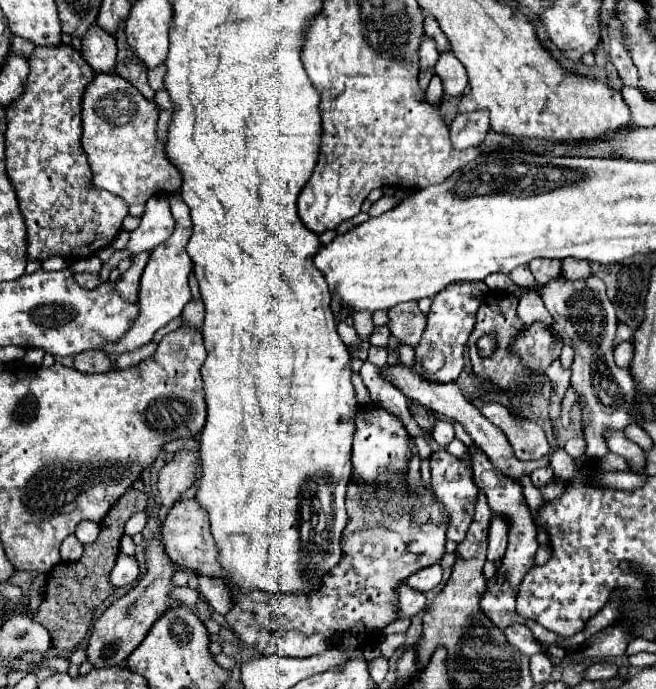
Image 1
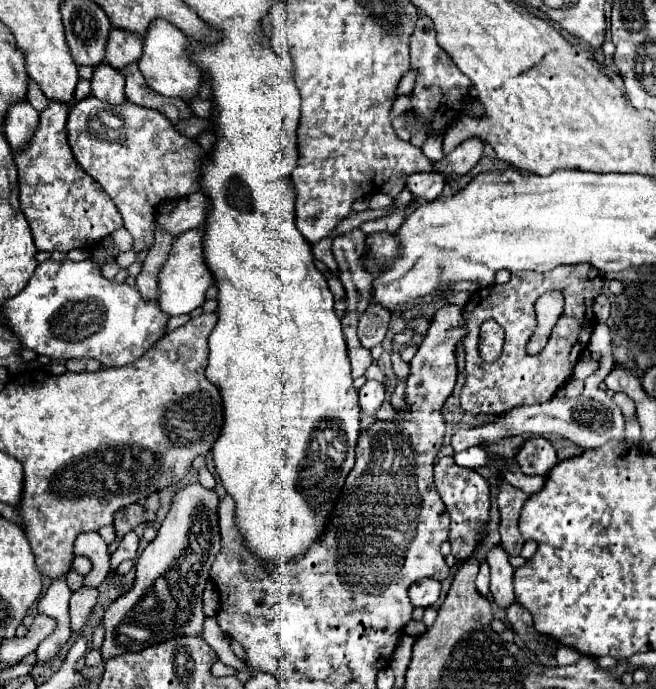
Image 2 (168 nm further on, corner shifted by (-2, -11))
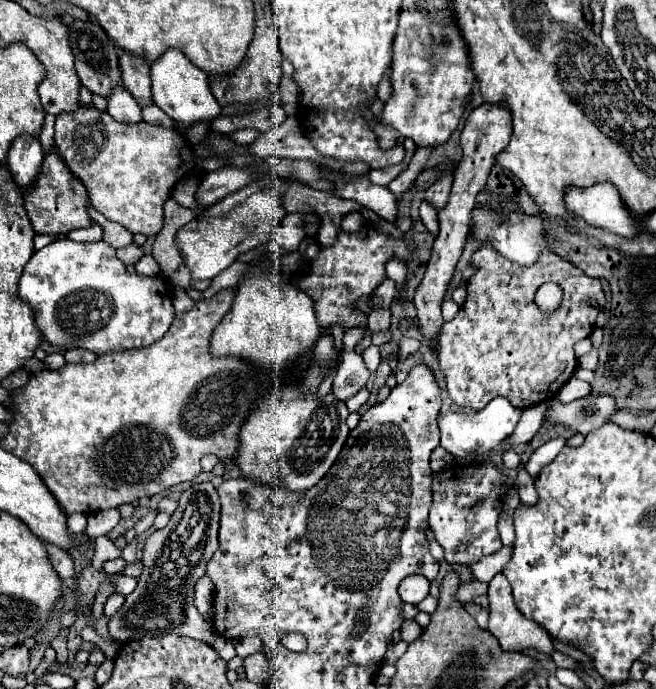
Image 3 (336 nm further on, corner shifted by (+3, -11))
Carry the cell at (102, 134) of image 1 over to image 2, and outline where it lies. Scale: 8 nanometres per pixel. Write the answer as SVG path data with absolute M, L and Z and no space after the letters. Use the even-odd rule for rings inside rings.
M92 94L72 106L66 128L78 164L122 212L124 228L134 238L132 250L148 250L154 244L152 222L156 208L162 202L186 198L198 190L198 160L206 154L202 146L176 132L162 112L132 102L108 104Z

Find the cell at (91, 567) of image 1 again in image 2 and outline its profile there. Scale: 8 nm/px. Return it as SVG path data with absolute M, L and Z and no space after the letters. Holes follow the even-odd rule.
M130 504L126 508L122 508L120 512L114 514L114 528L116 528L116 540L108 546L108 552L114 552L118 548L118 544L122 542L122 538L134 530L138 524L142 524L144 520L148 520L148 510L140 504Z

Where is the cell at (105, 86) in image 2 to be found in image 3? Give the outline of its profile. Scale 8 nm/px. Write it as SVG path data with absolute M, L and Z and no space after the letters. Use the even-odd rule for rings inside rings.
M117 88L115 92L111 92L111 96L107 98L107 112L123 124L139 124L143 120L141 106L125 88Z

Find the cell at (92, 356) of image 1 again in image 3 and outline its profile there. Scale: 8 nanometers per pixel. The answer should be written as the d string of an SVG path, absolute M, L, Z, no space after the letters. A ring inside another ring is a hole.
M71 348L71 350L67 350L67 352L63 352L63 356L65 356L65 360L67 362L71 362L71 364L83 364L83 362L93 362L97 356L93 354L93 352L89 352L89 350L83 350L83 348Z

